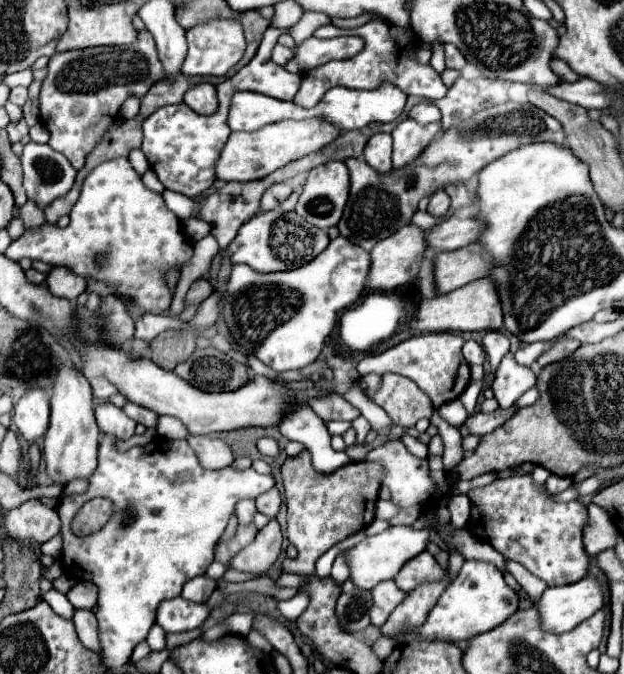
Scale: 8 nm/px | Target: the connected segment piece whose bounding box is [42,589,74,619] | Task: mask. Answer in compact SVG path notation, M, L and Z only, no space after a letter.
M54 589L42 594L42 598L51 606L51 608L65 619L72 619L74 607L68 601L65 594Z

